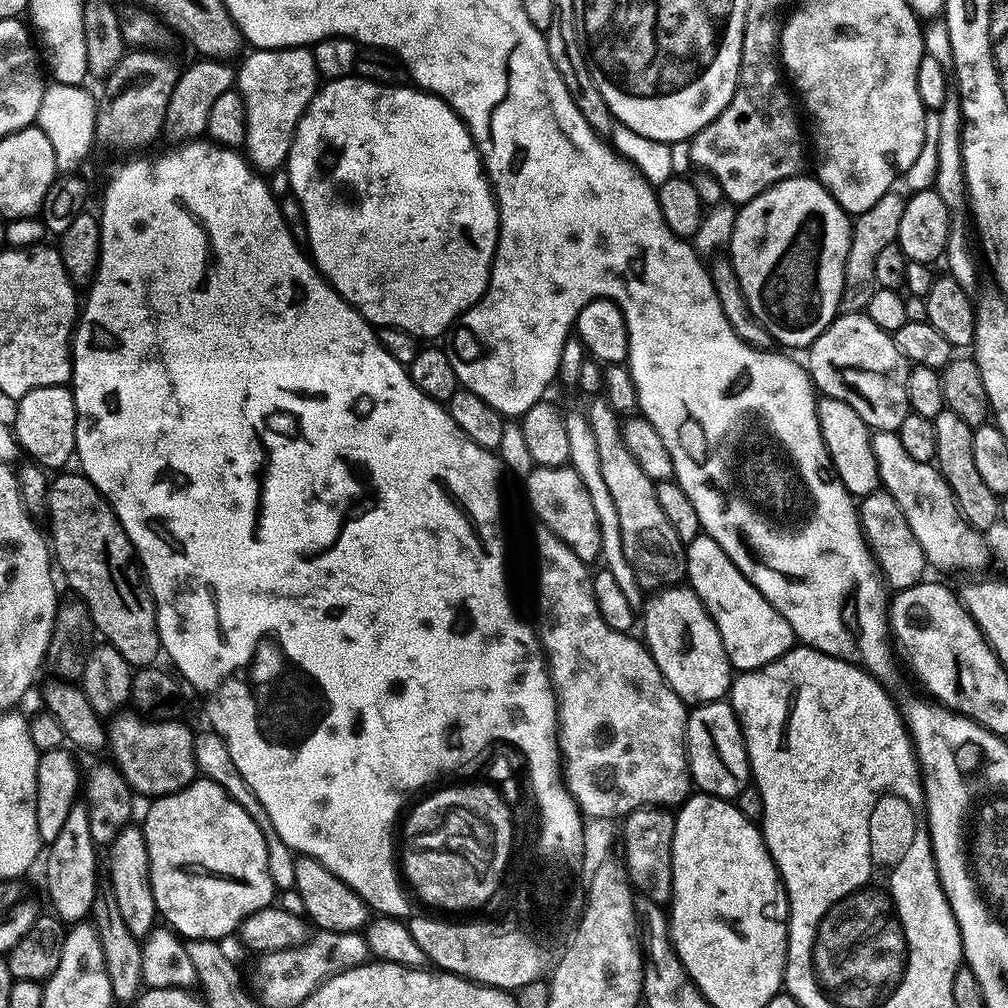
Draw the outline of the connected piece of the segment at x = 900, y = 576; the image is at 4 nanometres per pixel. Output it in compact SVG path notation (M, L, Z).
M883 490L871 492L859 501L860 526L864 529L864 539L876 559L876 565L892 590L909 588L925 579L924 568L929 567L928 559L924 556L922 546L918 546L918 538L914 538L914 530L910 530L910 522L906 522L906 514L898 510L898 502L890 498Z

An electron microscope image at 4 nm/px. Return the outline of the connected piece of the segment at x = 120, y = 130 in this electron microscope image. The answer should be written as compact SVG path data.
M137 48L135 50L125 51L124 56L118 62L118 66L114 66L114 70L107 76L104 88L104 97L101 95L98 100L96 109L96 140L104 144L129 144L132 148L140 148L143 144L148 144L157 135L158 137L164 130L164 119L166 118L166 106L170 106L170 94L174 94L174 86L176 85L176 77L178 75L178 67L168 56L163 56L163 51L149 50L146 48Z

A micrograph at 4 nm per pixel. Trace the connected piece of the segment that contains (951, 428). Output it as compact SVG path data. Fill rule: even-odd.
M947 410L939 412L936 419L932 421L932 425L934 436L938 438L938 450L934 463L940 469L942 478L946 478L962 518L971 528L977 528L980 532L986 533L988 528L1000 518L1000 497L994 494L994 490L988 489L986 482L982 482L982 477L974 467L973 428L966 422L962 422L958 414Z

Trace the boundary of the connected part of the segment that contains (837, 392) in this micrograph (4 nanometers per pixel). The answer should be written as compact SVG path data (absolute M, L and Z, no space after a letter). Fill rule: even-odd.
M846 312L837 315L836 319L818 334L818 338L806 349L806 367L816 391L820 396L838 398L846 402L848 406L854 406L858 410L858 416L868 424L868 427L877 432L899 433L902 422L909 414L908 407L908 360L898 350L898 346L892 340L892 333L882 330L864 312Z

